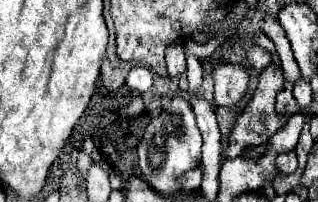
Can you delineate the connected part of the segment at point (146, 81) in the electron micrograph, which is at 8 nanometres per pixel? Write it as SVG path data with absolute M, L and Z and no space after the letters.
M132 67L128 77L126 77L126 85L130 89L136 89L136 91L148 91L150 85L152 85L152 73L146 69L146 67Z

